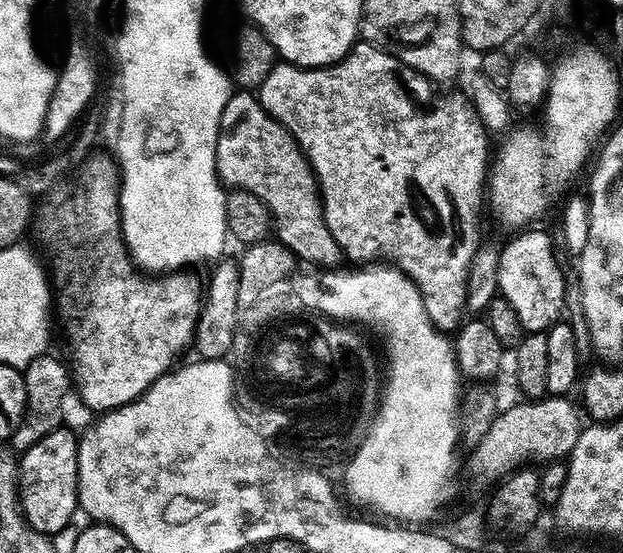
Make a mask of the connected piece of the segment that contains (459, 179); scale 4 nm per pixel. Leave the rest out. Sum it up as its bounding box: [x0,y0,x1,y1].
[256,42,488,330]

